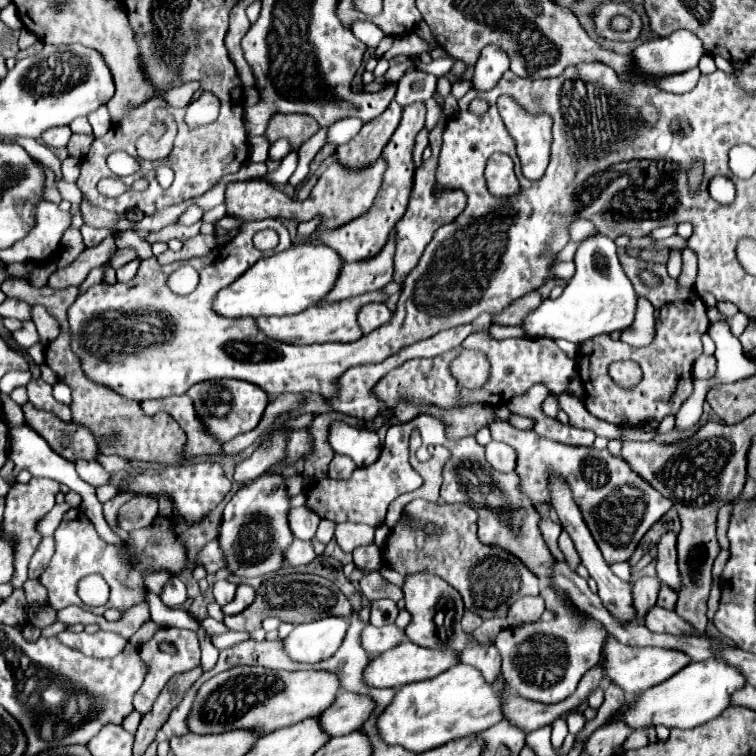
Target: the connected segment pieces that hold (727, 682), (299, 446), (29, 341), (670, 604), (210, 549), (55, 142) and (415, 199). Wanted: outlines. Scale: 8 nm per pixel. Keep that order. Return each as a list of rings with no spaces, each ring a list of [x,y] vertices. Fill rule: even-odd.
[[[722,660],[692,662],[664,684],[650,688],[648,692],[640,694],[640,698],[626,704],[618,720],[624,720],[634,730],[650,724],[652,726],[664,724],[668,728],[694,728],[720,716],[730,706],[732,694],[744,686],[746,686],[746,676],[738,668]]]
[[[306,428],[290,432],[290,440],[288,440],[288,462],[300,460],[310,450],[310,446],[312,446],[312,438],[306,432]]]
[[[24,322],[24,328],[18,330],[18,332],[14,332],[12,336],[14,336],[14,340],[16,340],[22,348],[28,348],[28,346],[38,344],[38,332],[36,332],[36,328],[34,328],[34,322]]]
[[[662,584],[660,592],[658,592],[658,606],[662,608],[668,608],[668,610],[674,610],[674,604],[676,604],[676,592],[672,592],[672,588],[668,588],[666,584]]]
[[[212,540],[210,544],[206,544],[202,548],[202,552],[196,558],[196,564],[204,564],[206,572],[210,572],[210,574],[218,572],[218,570],[222,570],[226,566],[224,564],[224,552],[222,552],[218,540]]]
[[[60,126],[60,128],[50,128],[48,132],[42,134],[42,142],[50,148],[64,148],[70,140],[72,132],[68,126]]]
[[[442,114],[436,128],[430,130],[432,156],[428,160],[424,160],[422,166],[416,170],[416,180],[414,180],[408,210],[396,224],[396,256],[394,256],[394,262],[396,262],[394,280],[396,282],[402,282],[408,276],[408,272],[418,264],[418,260],[420,260],[426,244],[432,240],[432,234],[436,232],[436,228],[440,228],[440,224],[453,222],[466,206],[464,192],[460,192],[460,190],[438,190],[436,188],[436,164],[438,164],[438,154],[440,154],[440,146],[442,146],[444,124],[446,124],[446,114]]]

